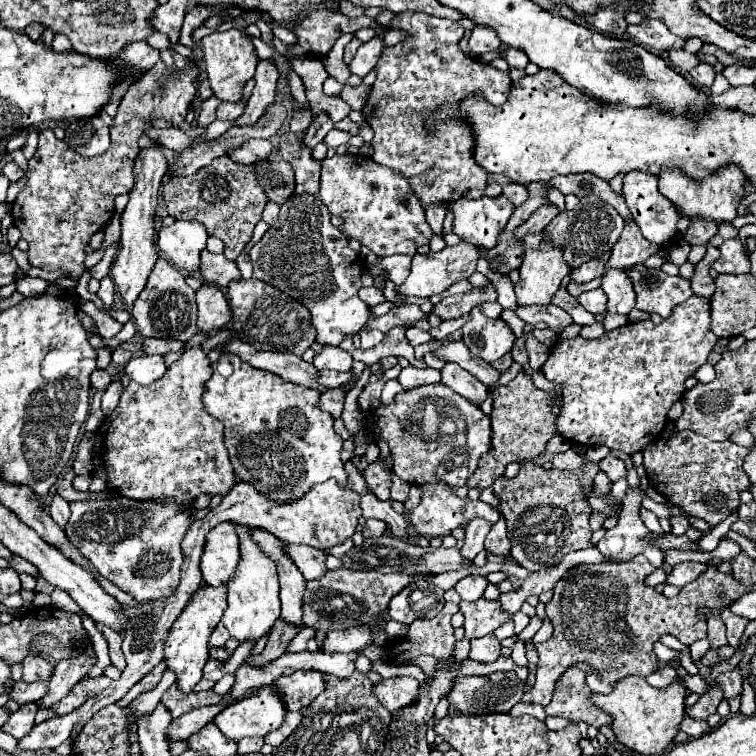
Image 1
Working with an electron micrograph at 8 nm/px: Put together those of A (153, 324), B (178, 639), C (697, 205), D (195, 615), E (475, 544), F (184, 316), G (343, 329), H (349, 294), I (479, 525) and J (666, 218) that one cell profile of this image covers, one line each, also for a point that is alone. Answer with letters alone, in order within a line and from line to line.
A F
B D
C
E I
G H
J

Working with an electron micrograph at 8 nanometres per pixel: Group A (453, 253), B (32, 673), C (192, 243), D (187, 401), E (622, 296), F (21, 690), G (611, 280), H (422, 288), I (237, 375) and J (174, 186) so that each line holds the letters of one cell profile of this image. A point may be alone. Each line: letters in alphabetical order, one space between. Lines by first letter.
A H
B
C
D
E G
F
I
J

